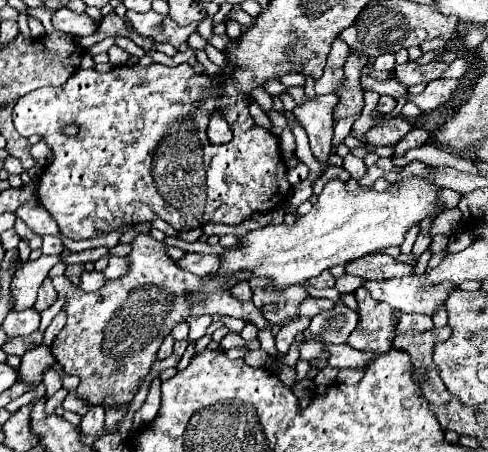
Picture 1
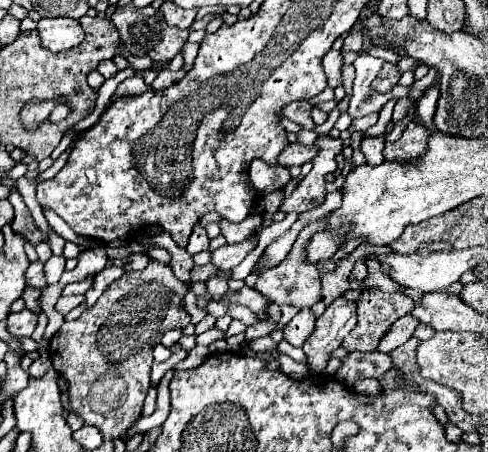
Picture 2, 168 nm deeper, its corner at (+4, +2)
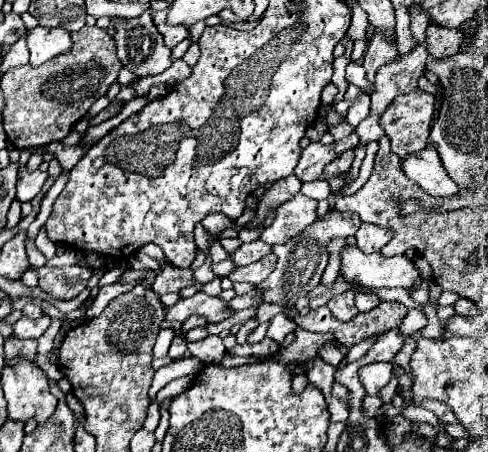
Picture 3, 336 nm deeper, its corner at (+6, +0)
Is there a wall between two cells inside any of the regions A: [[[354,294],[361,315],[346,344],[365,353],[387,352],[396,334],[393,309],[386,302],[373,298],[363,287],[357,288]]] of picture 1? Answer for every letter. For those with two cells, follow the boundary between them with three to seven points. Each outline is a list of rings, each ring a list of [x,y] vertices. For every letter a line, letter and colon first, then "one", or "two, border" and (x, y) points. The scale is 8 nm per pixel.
A: one

